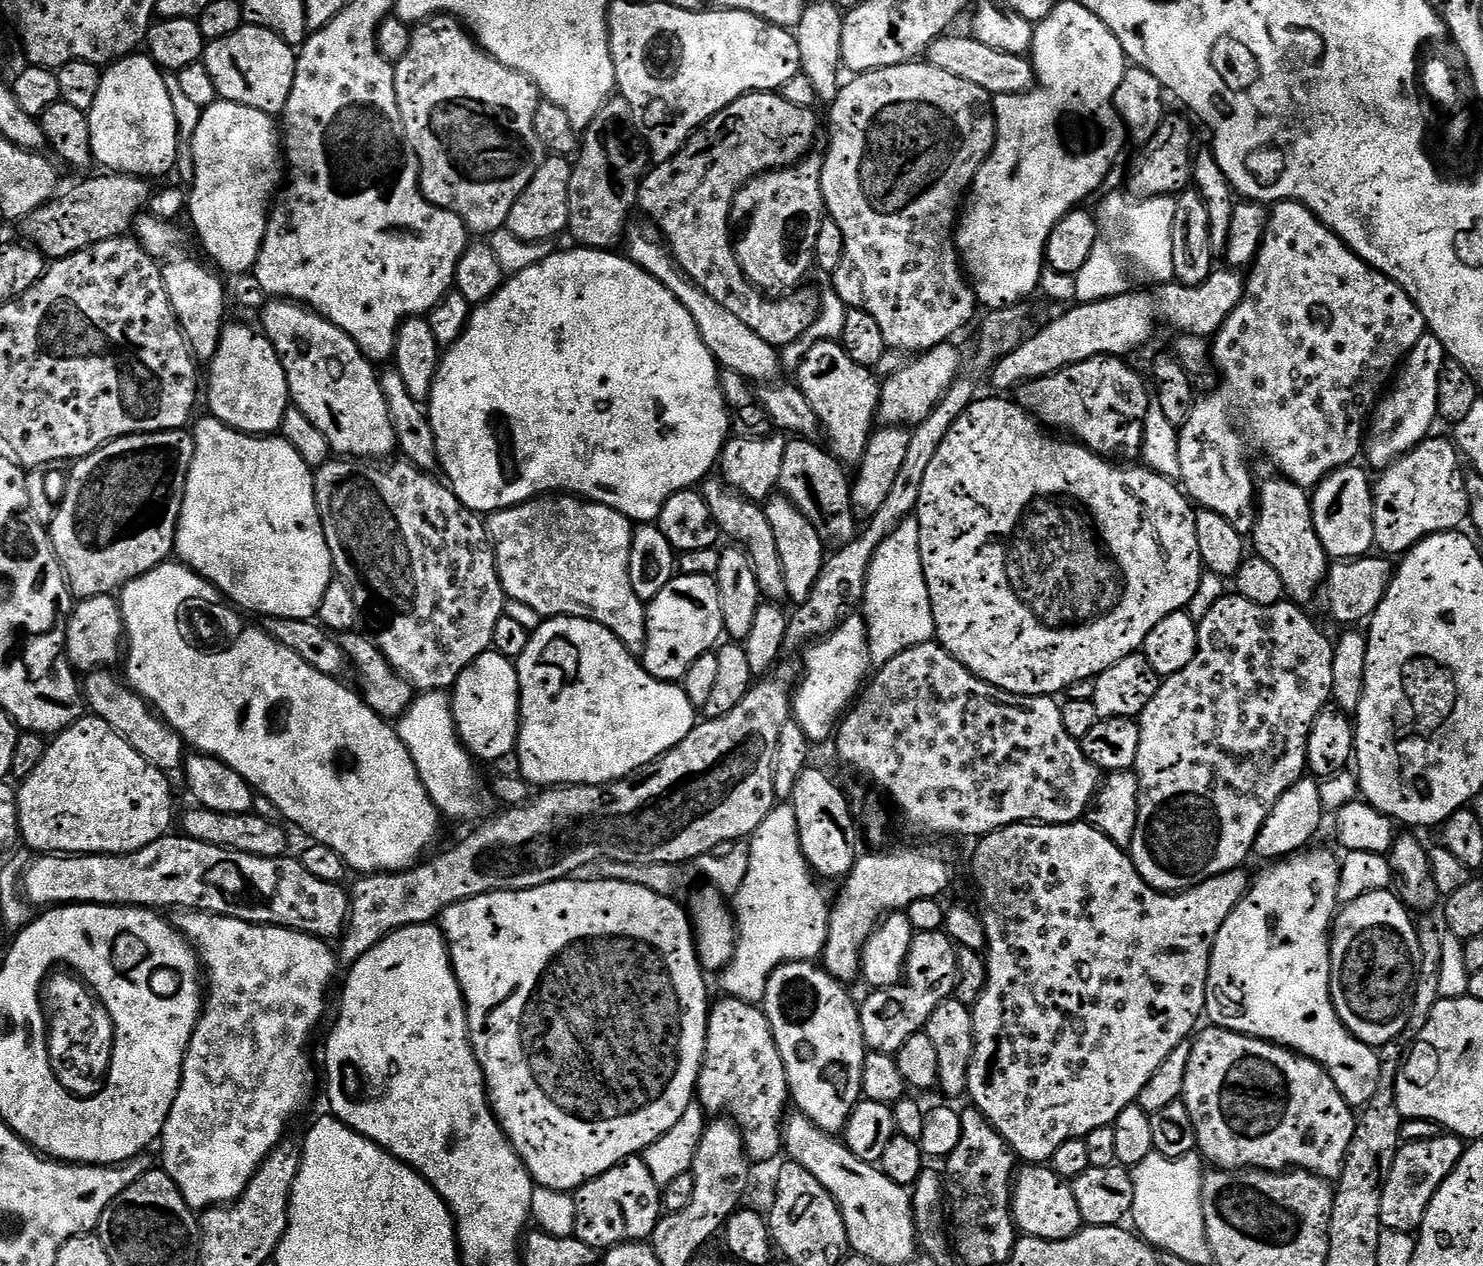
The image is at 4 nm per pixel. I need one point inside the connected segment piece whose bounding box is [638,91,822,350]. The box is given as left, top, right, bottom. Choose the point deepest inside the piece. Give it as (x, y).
(690, 196)

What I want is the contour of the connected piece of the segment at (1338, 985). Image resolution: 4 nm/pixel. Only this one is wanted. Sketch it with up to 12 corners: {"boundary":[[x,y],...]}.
{"boundary":[[1395,891],[1339,909],[1332,1005],[1364,1044],[1408,1024],[1419,938]]}

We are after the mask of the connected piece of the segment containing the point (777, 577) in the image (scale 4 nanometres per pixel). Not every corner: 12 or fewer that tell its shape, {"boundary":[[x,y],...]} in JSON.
{"boundary":[[723,479],[702,495],[729,541],[748,551],[761,597],[787,601],[774,526]]}

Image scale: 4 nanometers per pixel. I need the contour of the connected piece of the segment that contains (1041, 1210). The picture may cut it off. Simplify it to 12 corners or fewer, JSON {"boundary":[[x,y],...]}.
{"boundary":[[1024,1166],[1012,1185],[1023,1235],[1065,1240],[1082,1227],[1071,1183]]}

